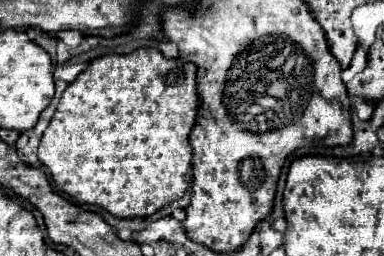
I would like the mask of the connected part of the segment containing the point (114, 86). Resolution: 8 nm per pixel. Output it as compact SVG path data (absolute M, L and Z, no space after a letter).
M154 47L132 53L108 53L92 59L72 81L46 127L38 159L50 171L56 187L80 203L106 209L114 217L148 217L164 205L180 199L192 179L190 129L196 121L198 91L196 67L182 59L166 59Z

